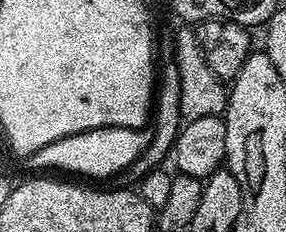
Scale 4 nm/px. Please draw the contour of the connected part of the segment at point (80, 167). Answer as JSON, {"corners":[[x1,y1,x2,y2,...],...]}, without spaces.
{"corners":[[103,127,93,131,83,131,77,135,69,135,67,138,59,139,57,142,45,144,44,148,35,151,27,158,27,164,33,170,65,170,75,174,83,174,93,178,105,178,117,174,129,167,147,148,148,140,141,136,140,129,127,127]]}

